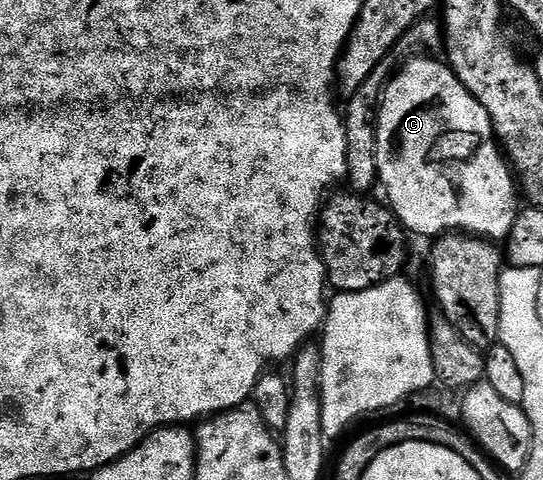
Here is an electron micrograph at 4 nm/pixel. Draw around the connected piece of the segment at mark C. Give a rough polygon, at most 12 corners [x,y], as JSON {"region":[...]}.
{"region":[[431,55],[379,102],[378,184],[408,234],[506,242],[517,178]]}

